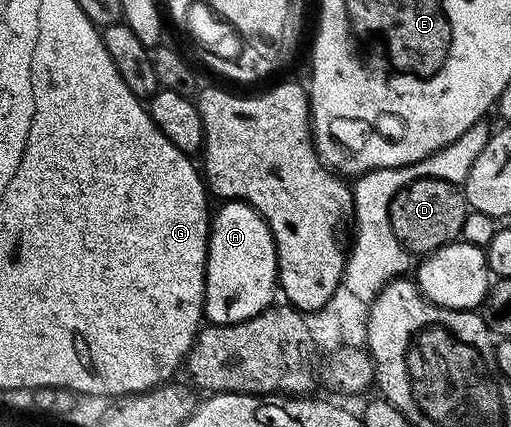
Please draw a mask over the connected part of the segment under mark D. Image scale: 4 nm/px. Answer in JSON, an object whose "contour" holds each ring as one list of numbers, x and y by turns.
{"contour":[[418,179,405,185,393,197,389,205,389,225,393,225,397,241,407,252,426,257,462,236,468,210,460,184,444,179]]}

